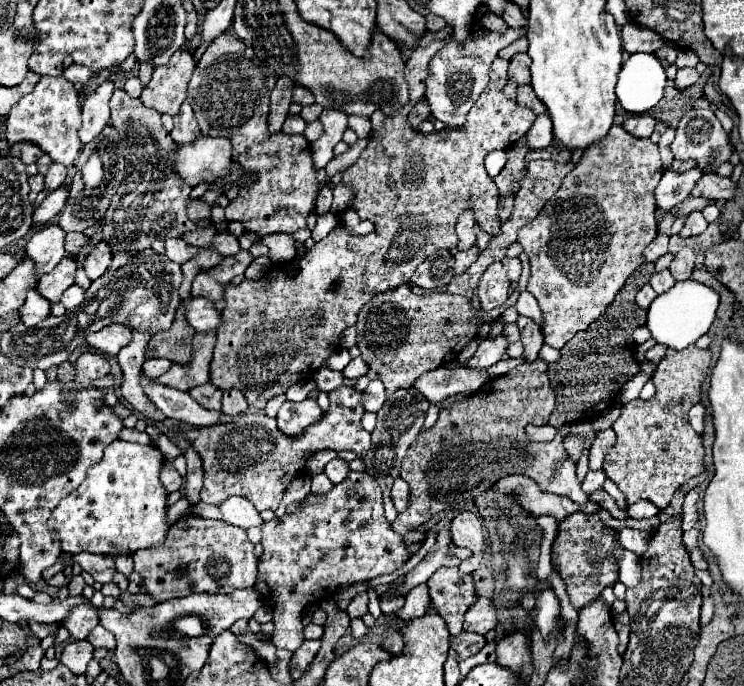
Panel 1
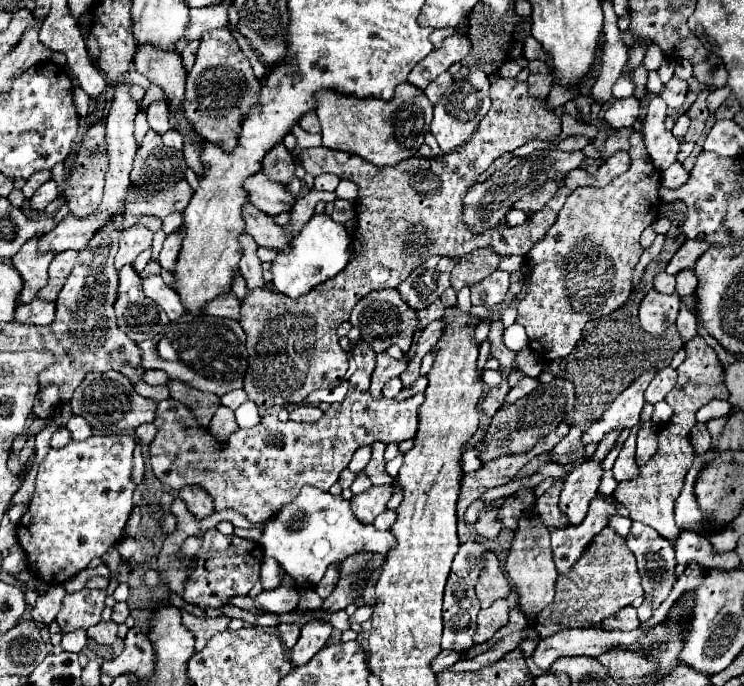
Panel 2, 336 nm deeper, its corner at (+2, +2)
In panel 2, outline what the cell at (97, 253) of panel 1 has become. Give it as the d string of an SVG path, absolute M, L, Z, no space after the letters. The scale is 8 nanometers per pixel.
M132 225L130 229L120 233L120 249L116 253L116 267L124 267L132 263L142 251L152 247L152 231L144 225Z

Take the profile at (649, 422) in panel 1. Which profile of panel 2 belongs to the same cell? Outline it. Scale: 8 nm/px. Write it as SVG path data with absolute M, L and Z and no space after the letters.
M698 335L686 343L684 351L686 351L686 359L678 367L678 387L674 387L668 393L668 403L674 409L674 417L666 425L660 425L660 435L658 435L660 449L654 455L654 459L650 459L650 463L640 467L638 479L618 483L614 491L614 499L620 501L630 511L632 521L640 521L656 529L668 541L676 541L676 537L682 533L682 529L676 527L674 521L674 501L680 495L682 479L696 457L694 449L690 447L690 429L696 425L694 415L700 407L704 407L712 399L722 399L722 401L728 399L728 389L724 385L724 367L718 361L714 349L708 347L706 341Z

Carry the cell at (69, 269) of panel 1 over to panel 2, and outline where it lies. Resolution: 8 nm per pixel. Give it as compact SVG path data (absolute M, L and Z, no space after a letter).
M62 251L54 257L52 265L50 265L50 279L46 283L46 287L42 287L38 291L38 297L44 301L56 301L66 277L70 275L70 271L74 269L78 251Z

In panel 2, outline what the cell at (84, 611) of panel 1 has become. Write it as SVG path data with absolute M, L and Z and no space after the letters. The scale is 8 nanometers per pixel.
M82 589L78 593L70 593L62 601L62 609L56 617L56 623L62 627L64 633L76 629L88 629L100 623L100 613L104 605L106 591L98 589Z

